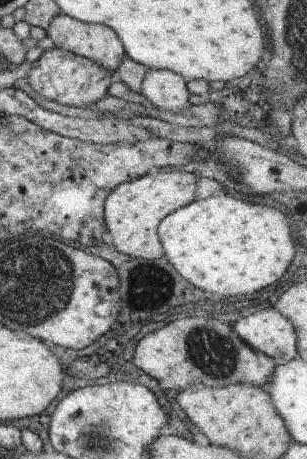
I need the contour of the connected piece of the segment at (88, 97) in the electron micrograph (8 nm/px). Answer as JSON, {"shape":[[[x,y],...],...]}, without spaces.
{"shape":[[[55,47],[43,52],[41,58],[29,70],[26,79],[31,88],[45,100],[63,106],[87,109],[107,96],[112,74],[113,72],[104,70],[88,59]]]}

